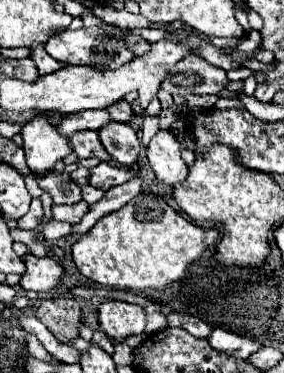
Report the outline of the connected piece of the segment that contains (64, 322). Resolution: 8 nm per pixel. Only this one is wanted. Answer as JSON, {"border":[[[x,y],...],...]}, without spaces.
{"border":[[[51,297],[45,299],[37,309],[37,319],[47,325],[47,329],[61,343],[69,343],[79,335],[81,325],[81,309],[77,299],[73,297]]]}

